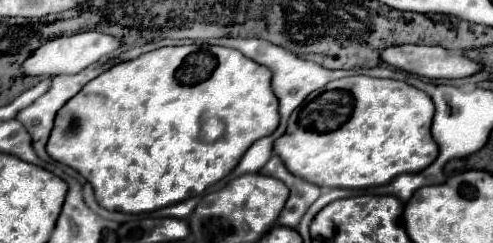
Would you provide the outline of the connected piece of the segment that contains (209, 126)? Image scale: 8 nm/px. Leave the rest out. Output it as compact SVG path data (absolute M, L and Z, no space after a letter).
M218 45L162 47L156 51L144 53L138 59L118 63L112 69L98 75L96 79L92 79L90 83L86 83L86 87L78 95L74 95L74 99L70 99L70 103L66 103L66 107L62 107L62 111L58 111L58 119L54 121L54 129L48 139L46 151L54 161L76 169L92 185L100 207L136 215L136 213L150 213L150 211L162 209L166 205L174 205L178 201L200 195L206 187L218 183L228 173L232 173L232 169L238 165L238 161L248 151L248 147L254 141L270 135L278 127L278 123L280 123L278 99L272 91L272 71L268 67L262 67L262 65L254 63L252 59L246 59L240 51L230 49L230 47L218 47Z

